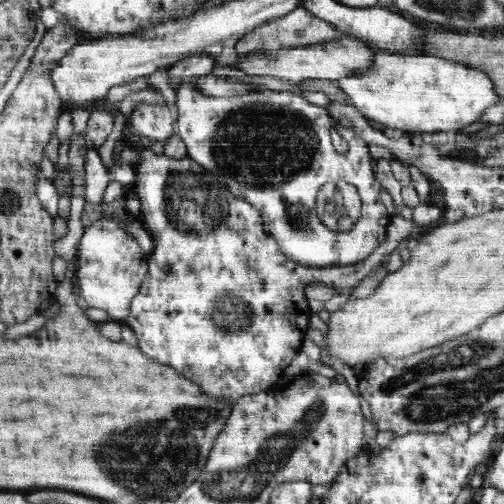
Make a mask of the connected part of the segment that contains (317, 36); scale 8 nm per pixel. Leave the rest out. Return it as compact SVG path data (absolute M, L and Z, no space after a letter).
M298 7L286 15L271 20L258 28L247 32L236 44L235 49L240 57L250 54L262 54L264 51L280 51L296 47L308 47L313 44L326 43L340 36L340 31L326 20L320 20L308 12L306 8Z

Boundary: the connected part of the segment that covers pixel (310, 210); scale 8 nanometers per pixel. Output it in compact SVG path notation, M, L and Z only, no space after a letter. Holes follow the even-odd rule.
M193 83L180 86L176 92L178 107L178 135L185 143L188 155L201 167L208 169L228 185L232 194L249 202L261 215L268 234L275 238L281 251L290 260L306 268L342 267L368 258L386 240L390 223L387 197L375 178L375 161L367 143L330 117L322 106L310 104L301 95L290 92L260 90L240 96L206 96ZM332 134L338 134L348 143L348 151L339 154L332 144ZM343 180L353 184L362 203L358 222L347 231L335 231L319 220L315 210L316 196L324 183Z

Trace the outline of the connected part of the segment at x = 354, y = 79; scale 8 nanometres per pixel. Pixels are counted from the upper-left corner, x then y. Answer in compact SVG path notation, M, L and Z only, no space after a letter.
M375 50L374 63L366 72L341 78L338 88L366 119L404 133L452 134L479 122L478 116L490 104L498 105L500 96L496 85L492 85L492 78L483 69L438 56L406 56L382 50Z

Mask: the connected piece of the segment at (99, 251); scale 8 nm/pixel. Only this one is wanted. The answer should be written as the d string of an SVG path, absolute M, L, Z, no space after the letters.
M117 216L103 217L85 227L76 248L79 260L74 278L78 280L78 294L86 300L89 308L100 308L109 314L110 320L124 322L130 314L131 300L140 290L140 285L146 276L150 254L142 251L134 237L124 229L123 220Z

